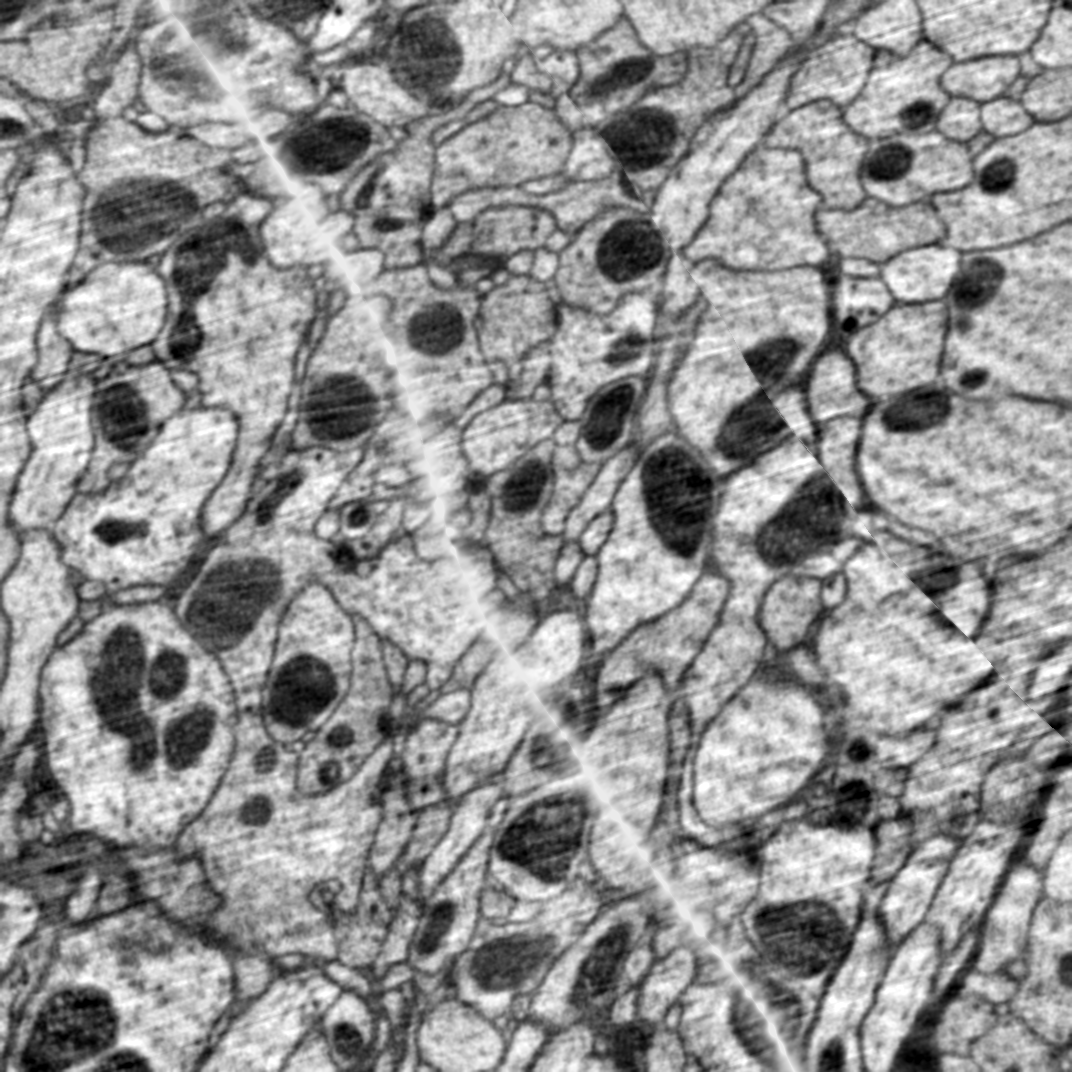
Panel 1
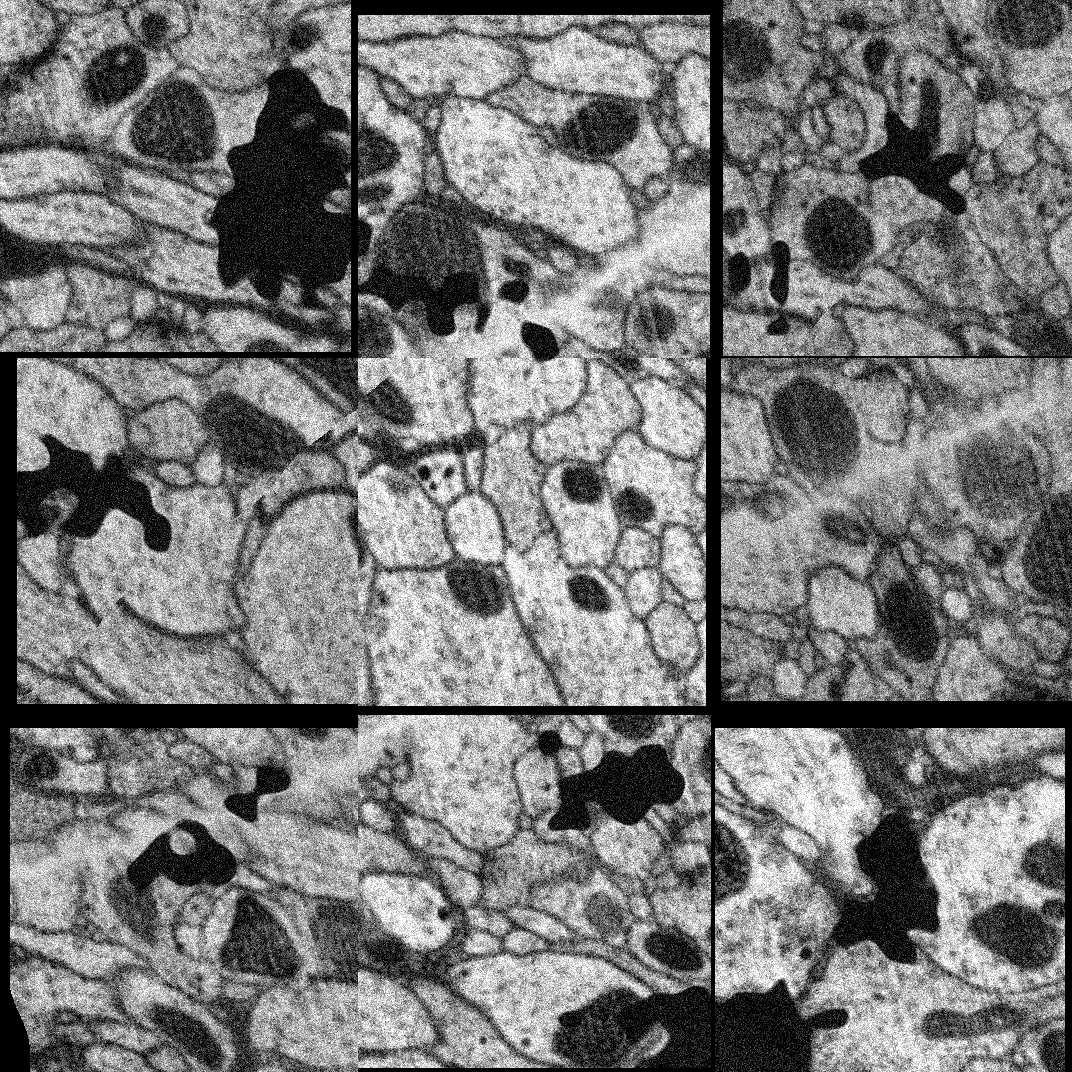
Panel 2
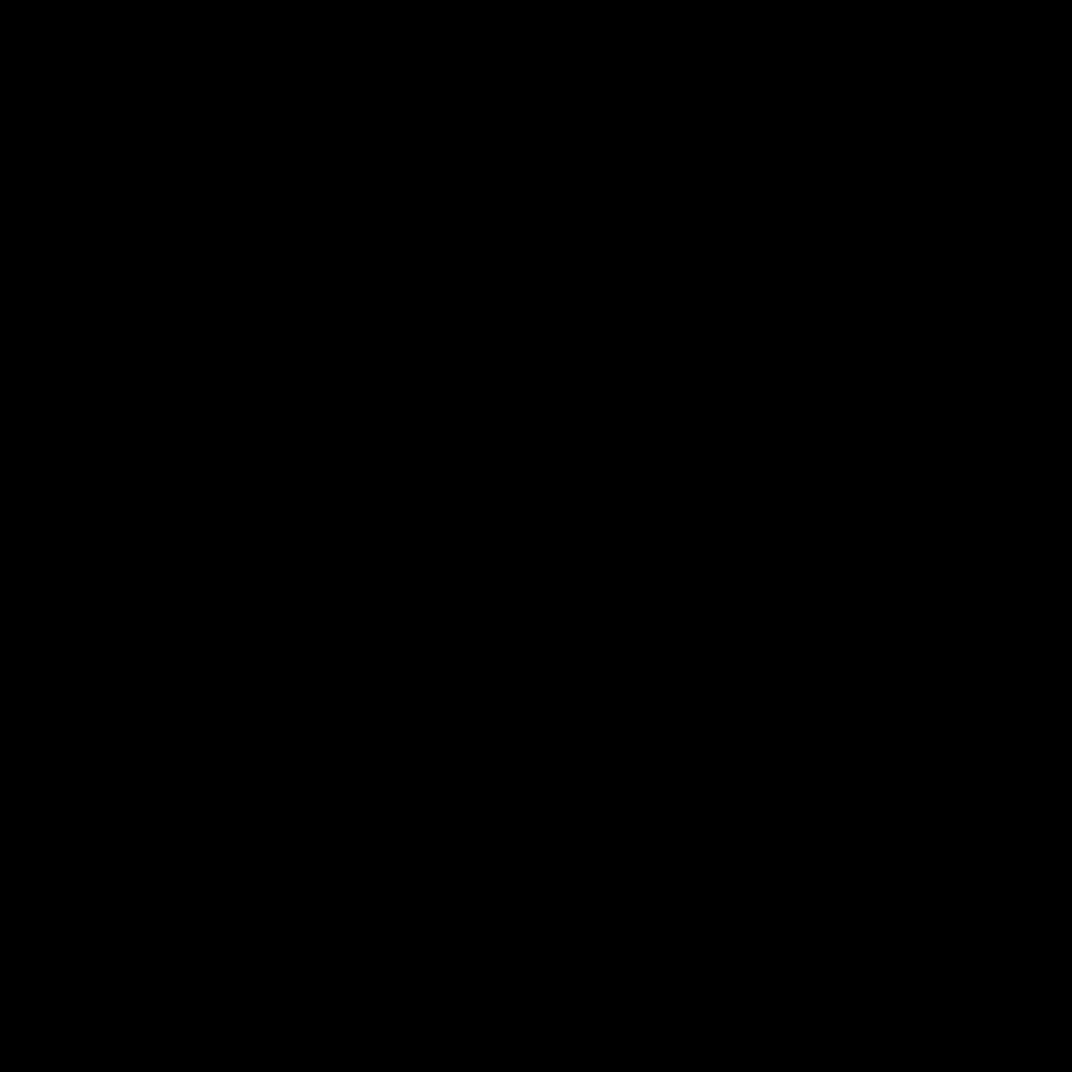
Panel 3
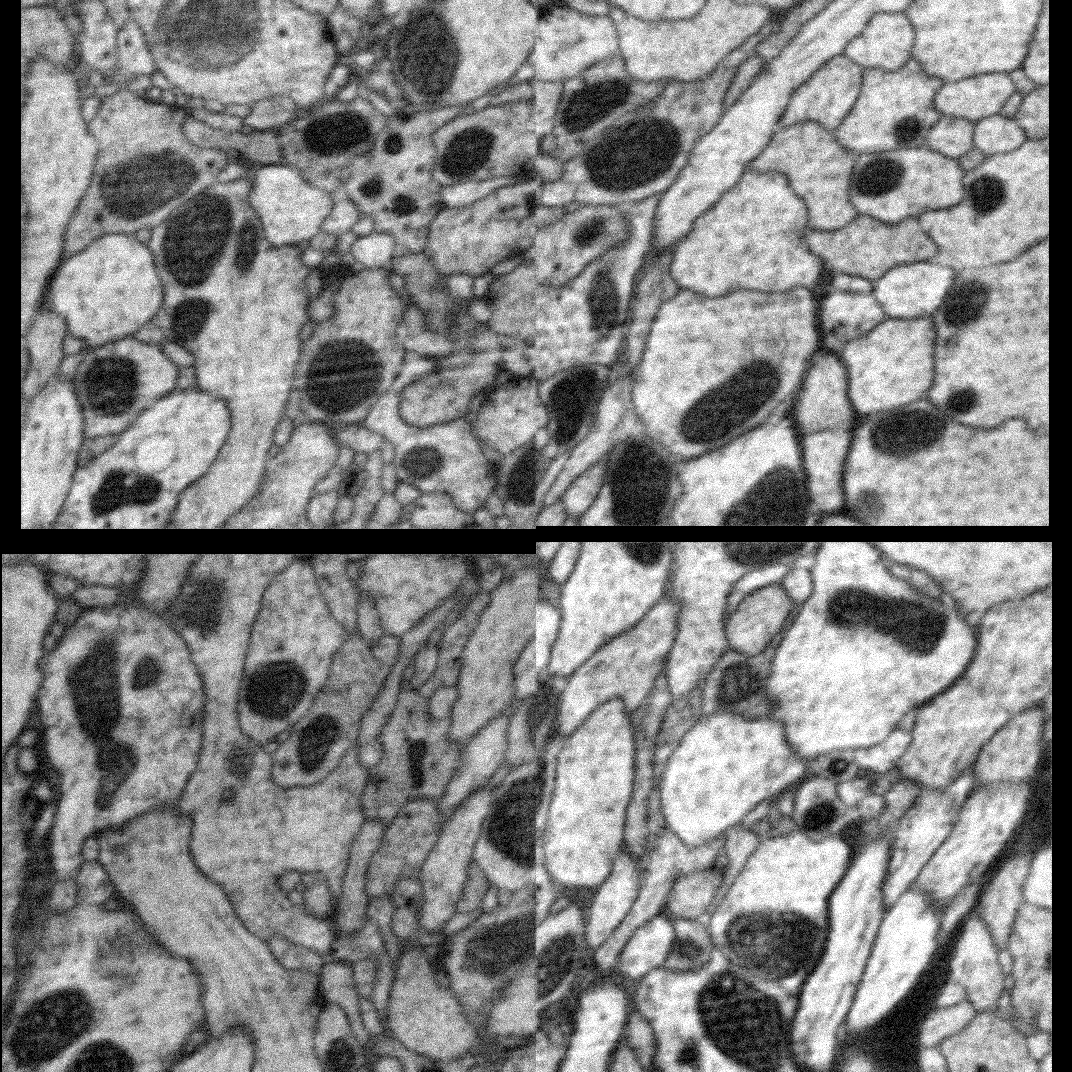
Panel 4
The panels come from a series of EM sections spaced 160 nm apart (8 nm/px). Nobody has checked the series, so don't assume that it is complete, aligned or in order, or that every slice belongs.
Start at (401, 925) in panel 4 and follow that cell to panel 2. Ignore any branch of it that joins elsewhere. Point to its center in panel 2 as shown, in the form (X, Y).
(177, 803)

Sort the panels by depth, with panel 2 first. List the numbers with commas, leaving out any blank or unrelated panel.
2, 1, 4

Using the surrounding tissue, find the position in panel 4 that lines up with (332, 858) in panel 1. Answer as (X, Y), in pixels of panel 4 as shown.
(315, 851)

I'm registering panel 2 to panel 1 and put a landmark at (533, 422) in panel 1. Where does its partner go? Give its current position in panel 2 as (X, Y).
(648, 870)

